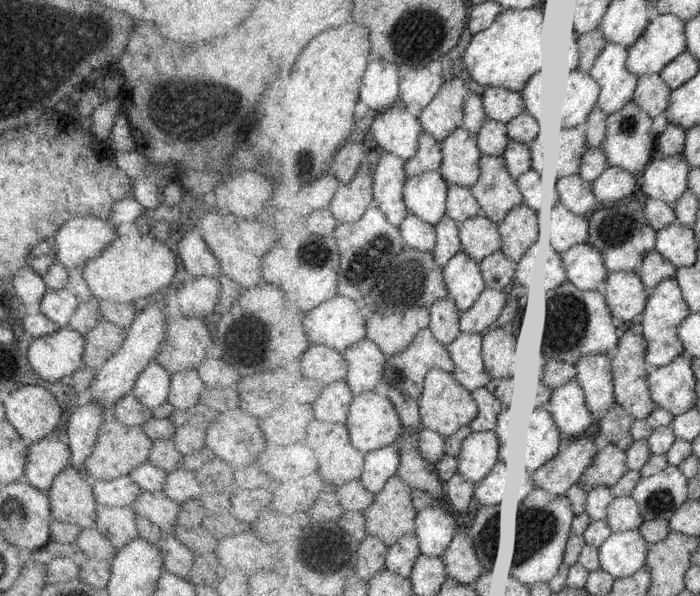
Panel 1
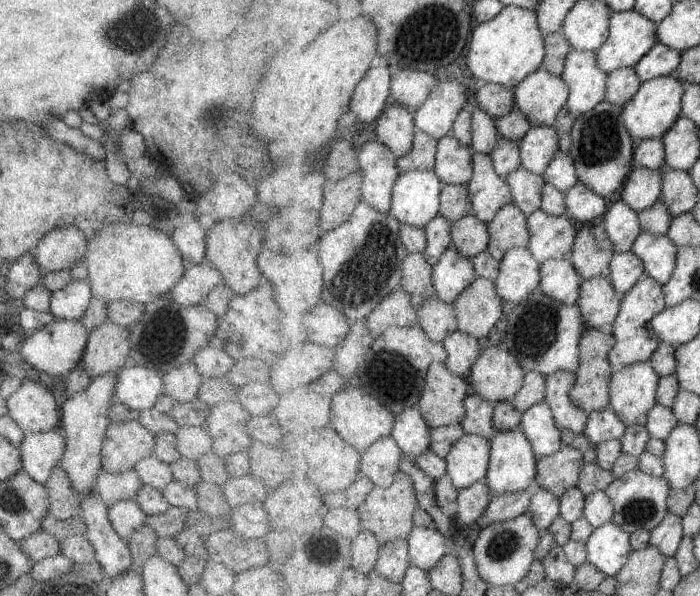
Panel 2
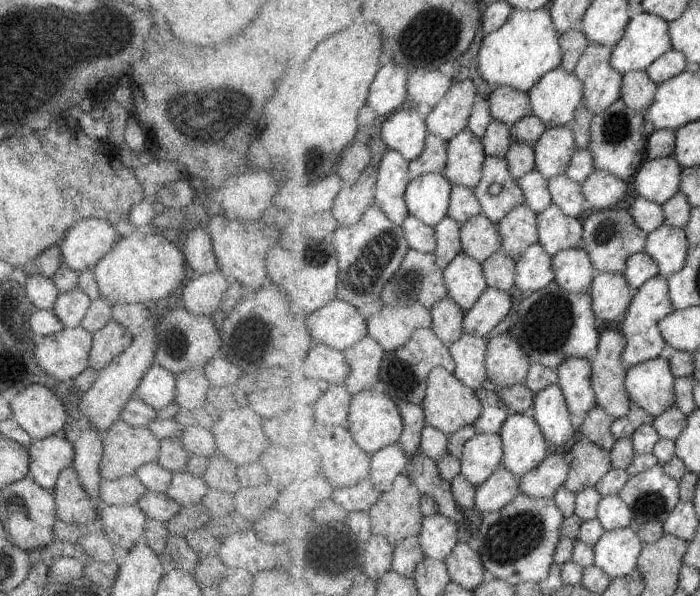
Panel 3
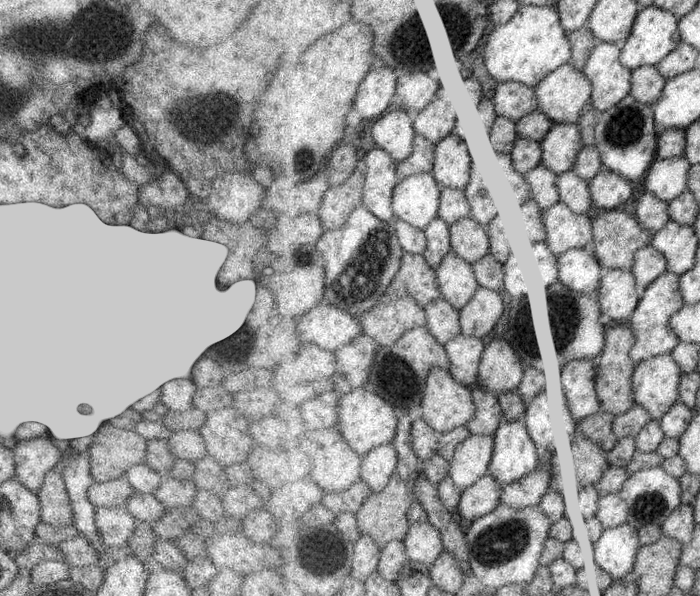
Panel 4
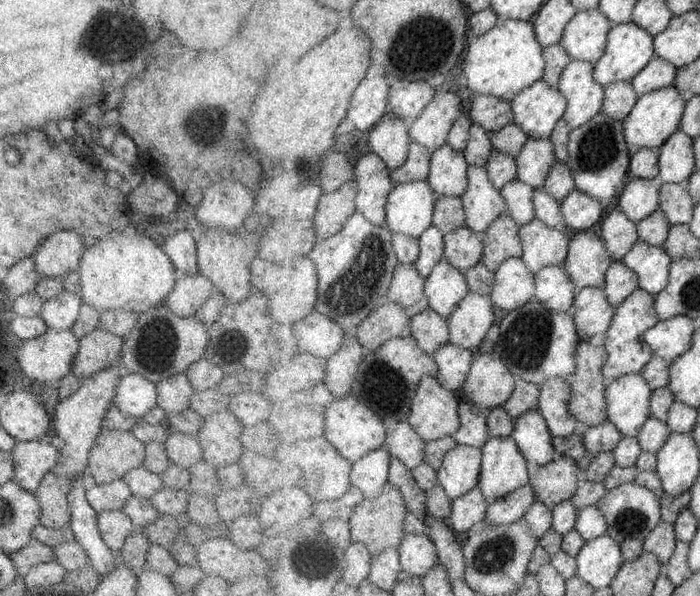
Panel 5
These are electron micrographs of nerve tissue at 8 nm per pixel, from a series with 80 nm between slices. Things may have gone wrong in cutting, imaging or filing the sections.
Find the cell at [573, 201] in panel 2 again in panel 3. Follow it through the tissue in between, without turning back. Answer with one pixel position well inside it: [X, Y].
[603, 189]

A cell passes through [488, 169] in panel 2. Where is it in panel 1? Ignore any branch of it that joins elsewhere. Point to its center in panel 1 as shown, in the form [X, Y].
[499, 192]

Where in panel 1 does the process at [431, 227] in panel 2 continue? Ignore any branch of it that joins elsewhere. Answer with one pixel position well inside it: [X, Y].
[450, 239]

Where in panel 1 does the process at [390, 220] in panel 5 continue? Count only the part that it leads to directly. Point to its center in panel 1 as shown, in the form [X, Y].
[427, 196]

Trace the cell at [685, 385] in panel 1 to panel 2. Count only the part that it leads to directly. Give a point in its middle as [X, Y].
[634, 392]

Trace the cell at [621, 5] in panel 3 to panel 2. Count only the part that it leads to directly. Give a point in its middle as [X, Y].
[588, 25]

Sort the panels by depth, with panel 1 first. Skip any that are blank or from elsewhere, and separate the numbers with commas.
1, 3, 4, 5, 2

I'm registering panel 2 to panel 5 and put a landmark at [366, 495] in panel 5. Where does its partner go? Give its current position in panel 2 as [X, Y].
[378, 485]

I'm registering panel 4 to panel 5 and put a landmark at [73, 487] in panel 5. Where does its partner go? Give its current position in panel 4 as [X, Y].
[73, 483]

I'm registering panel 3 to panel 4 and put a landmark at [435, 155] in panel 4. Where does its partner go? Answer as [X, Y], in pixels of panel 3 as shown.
[443, 153]

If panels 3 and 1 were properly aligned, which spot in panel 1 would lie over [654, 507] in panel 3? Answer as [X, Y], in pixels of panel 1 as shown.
[658, 508]

